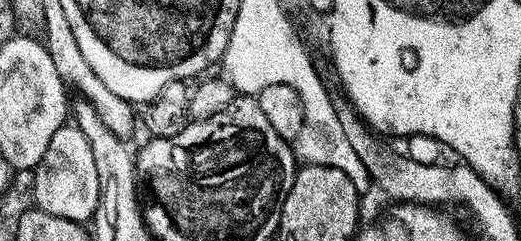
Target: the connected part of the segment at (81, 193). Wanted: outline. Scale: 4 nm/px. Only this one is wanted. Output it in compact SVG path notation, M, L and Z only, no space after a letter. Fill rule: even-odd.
M59 125L49 138L40 164L32 172L33 205L44 213L69 222L87 223L94 217L99 202L99 177L88 152L89 137L74 126Z

